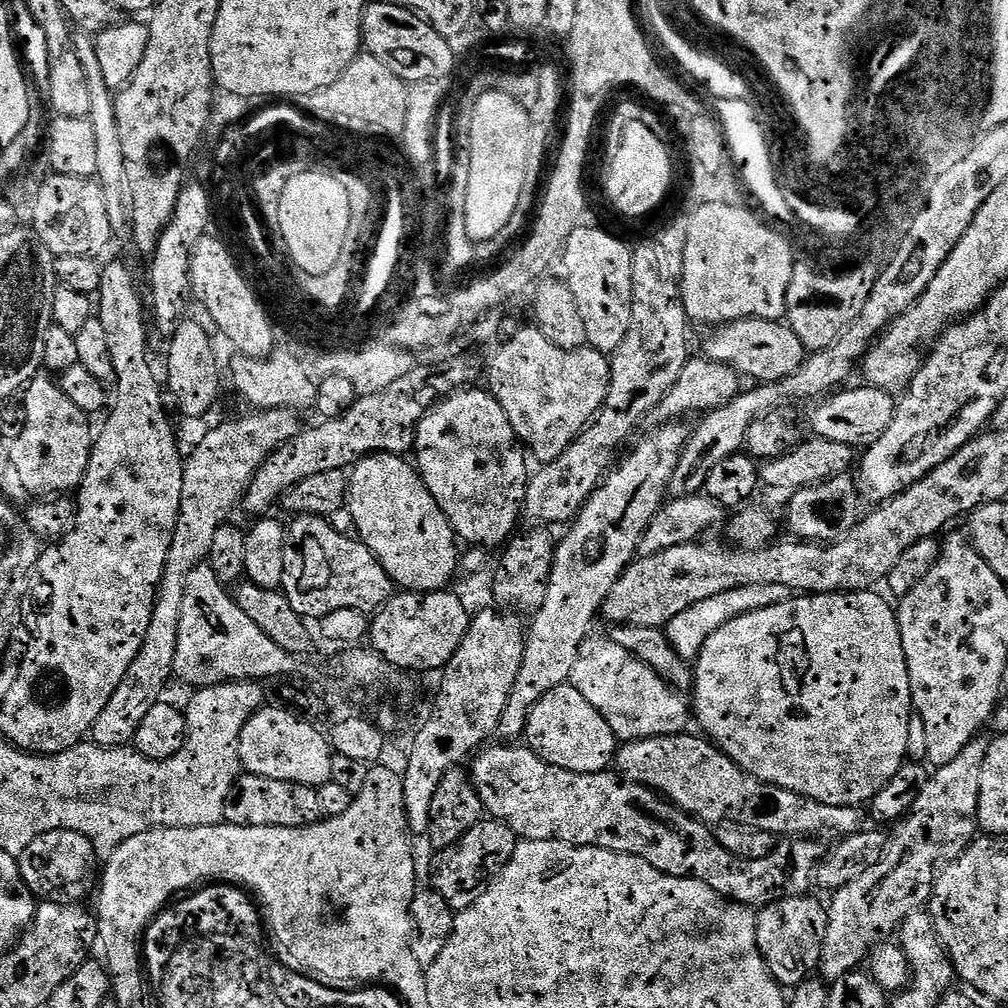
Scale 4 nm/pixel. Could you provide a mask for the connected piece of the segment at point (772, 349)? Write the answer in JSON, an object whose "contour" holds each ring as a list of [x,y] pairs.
{"contour":[[[742,319],[721,325],[713,332],[702,346],[703,357],[711,363],[728,367],[741,379],[752,380],[748,382],[761,385],[791,379],[802,366],[803,344],[794,338],[788,325],[779,321]]]}

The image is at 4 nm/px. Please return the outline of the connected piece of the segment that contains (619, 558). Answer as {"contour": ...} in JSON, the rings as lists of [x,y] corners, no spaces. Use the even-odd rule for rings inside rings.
{"contour":[[[669,422],[655,430],[653,436],[646,437],[624,461],[621,459],[604,476],[579,515],[571,521],[568,529],[572,529],[565,534],[564,541],[556,544],[546,602],[541,608],[544,616],[552,616],[552,612],[603,609],[616,579],[633,563],[644,531],[665,503],[664,491],[680,464],[680,455],[690,444],[684,422]]]}

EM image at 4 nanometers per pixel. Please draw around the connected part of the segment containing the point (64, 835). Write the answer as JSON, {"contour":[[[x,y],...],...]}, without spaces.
{"contour":[[[65,828],[36,836],[34,842],[19,853],[18,863],[24,884],[33,896],[44,902],[84,902],[98,884],[96,848],[82,834],[67,832]]]}

